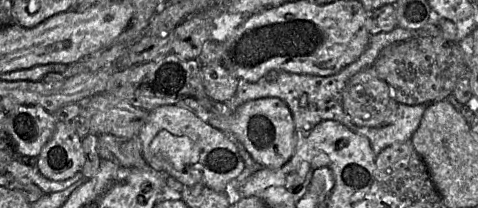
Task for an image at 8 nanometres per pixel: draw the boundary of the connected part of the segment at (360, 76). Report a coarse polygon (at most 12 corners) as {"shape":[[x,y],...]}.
{"shape":[[367,67],[347,82],[342,104],[353,124],[393,121],[399,103]]}

